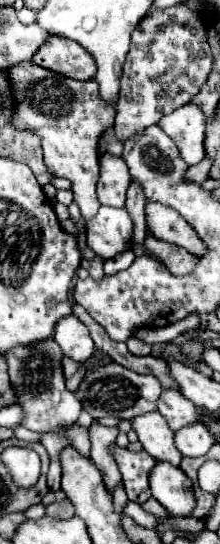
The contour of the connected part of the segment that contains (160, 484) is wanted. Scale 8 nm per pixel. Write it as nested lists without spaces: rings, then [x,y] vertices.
[[[159,462],[151,472],[151,492],[153,498],[167,510],[171,518],[187,518],[191,516],[195,504],[193,482],[181,472],[181,468],[173,468],[167,462]]]

